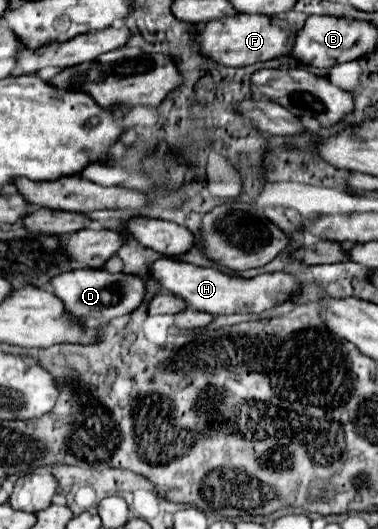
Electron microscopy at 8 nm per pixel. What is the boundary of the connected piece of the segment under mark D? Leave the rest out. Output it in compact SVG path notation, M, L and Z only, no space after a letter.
M80 268L74 272L66 272L66 274L56 276L50 284L54 286L56 296L64 302L66 310L72 312L74 316L78 316L82 320L82 324L90 330L110 322L116 316L134 312L142 304L144 294L146 294L146 282L140 276L124 274L124 272L110 274L104 268L96 268L96 270Z

